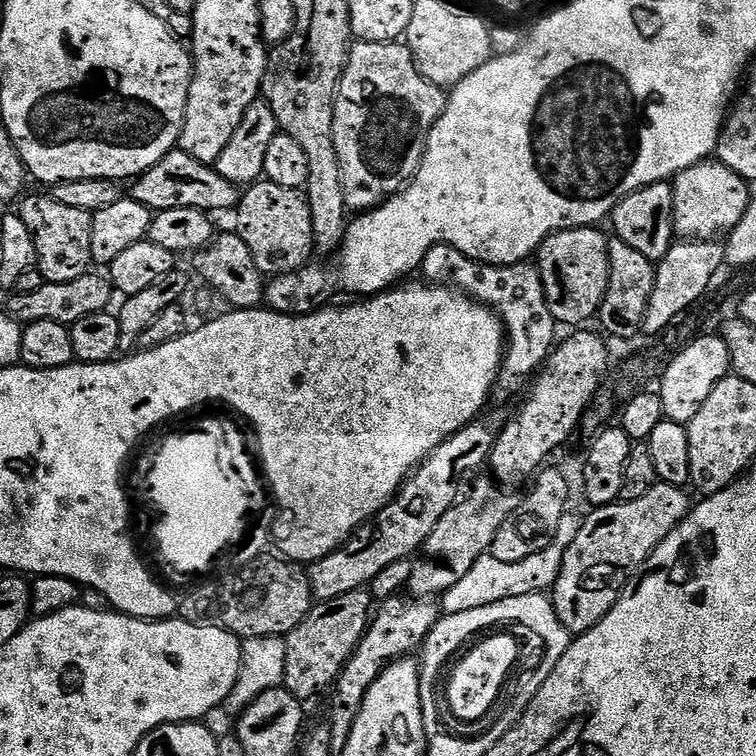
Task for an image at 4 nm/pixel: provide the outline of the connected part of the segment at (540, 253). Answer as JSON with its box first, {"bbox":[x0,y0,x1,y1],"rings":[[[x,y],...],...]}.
{"bbox":[534,226,610,326],"rings":[[[596,226],[587,228],[567,228],[561,232],[555,232],[545,238],[540,244],[540,249],[534,254],[534,263],[540,269],[542,286],[546,290],[546,302],[550,306],[550,314],[556,319],[557,325],[576,324],[572,326],[584,326],[588,319],[599,313],[606,286],[610,282],[610,258],[608,257],[609,237],[600,233]]]}

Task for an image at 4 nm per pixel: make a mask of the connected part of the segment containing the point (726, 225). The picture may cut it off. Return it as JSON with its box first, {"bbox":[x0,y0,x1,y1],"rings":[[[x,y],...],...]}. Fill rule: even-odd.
{"bbox":[671,158,750,240],"rings":[[[715,158],[702,160],[682,170],[671,181],[674,196],[675,235],[682,240],[716,240],[727,237],[738,226],[750,195],[749,181]]]}

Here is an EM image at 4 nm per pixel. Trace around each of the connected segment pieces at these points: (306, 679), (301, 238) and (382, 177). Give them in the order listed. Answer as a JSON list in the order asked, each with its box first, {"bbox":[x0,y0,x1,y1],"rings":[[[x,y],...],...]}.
[{"bbox":[282,590,374,702],"rings":[[[368,590],[347,592],[333,600],[313,603],[306,618],[302,618],[284,640],[286,670],[282,687],[301,702],[309,702],[319,692],[327,693],[360,644],[373,612],[374,597]]]},{"bbox":[234,178,314,277],"rings":[[[261,178],[243,189],[234,209],[236,235],[246,242],[250,254],[254,254],[254,266],[265,277],[281,276],[305,268],[314,256],[314,223],[311,222],[310,202],[304,190],[290,186],[278,186]]]},{"bbox":[333,43,445,213],"rings":[[[353,43],[336,91],[333,130],[341,186],[353,213],[383,204],[416,175],[425,137],[444,113],[445,103],[445,89],[421,74],[407,43]]]}]

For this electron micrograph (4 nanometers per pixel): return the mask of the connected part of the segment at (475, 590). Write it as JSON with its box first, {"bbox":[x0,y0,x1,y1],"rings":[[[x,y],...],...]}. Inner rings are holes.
{"bbox":[440,514,581,615],"rings":[[[572,514],[564,515],[562,522],[558,522],[552,543],[547,544],[538,554],[534,554],[530,558],[522,558],[522,562],[513,564],[498,562],[498,558],[485,554],[481,560],[474,562],[474,566],[470,566],[470,572],[466,574],[465,578],[460,579],[455,586],[443,593],[440,600],[443,613],[448,615],[478,610],[478,606],[490,606],[490,602],[502,602],[502,598],[518,598],[522,594],[551,589],[558,576],[562,558],[570,546],[570,542],[574,542],[580,526],[581,521],[575,520]]]}

